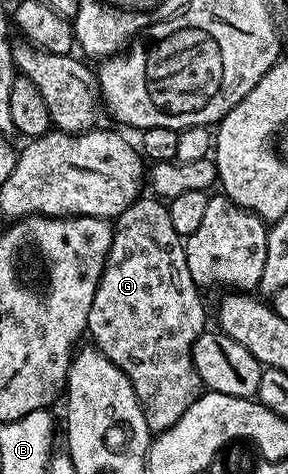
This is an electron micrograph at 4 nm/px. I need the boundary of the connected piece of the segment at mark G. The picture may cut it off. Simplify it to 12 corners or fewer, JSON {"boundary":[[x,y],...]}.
{"boundary":[[168,205],[115,219],[87,334],[150,431],[203,383],[206,333]]}

